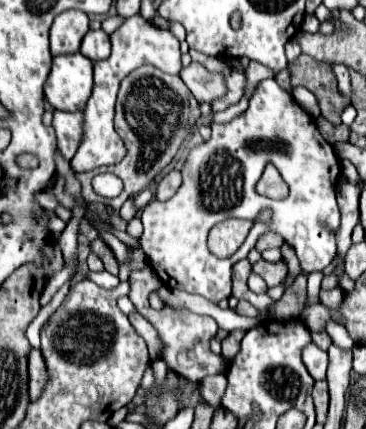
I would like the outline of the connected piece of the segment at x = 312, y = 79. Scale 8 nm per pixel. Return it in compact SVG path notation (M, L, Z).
M300 55L290 69L292 69L292 85L304 85L308 91L312 91L318 97L322 117L328 119L334 127L338 127L342 123L340 113L350 103L346 97L338 93L332 65L320 63L310 55Z

